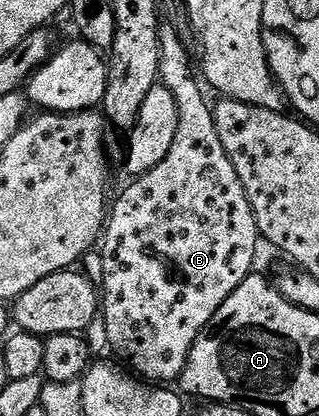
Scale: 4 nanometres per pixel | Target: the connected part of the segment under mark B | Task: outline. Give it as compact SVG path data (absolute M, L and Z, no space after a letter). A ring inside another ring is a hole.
M160 25L159 28L159 82L169 92L173 92L173 100L177 100L177 137L173 140L173 148L169 148L169 156L157 164L149 172L138 175L123 190L123 195L119 199L114 199L109 210L109 217L105 222L105 229L101 235L101 247L103 246L103 286L101 282L101 323L103 330L107 333L107 340L112 350L121 358L119 359L126 367L129 367L138 377L153 384L167 384L176 381L184 370L188 362L188 354L196 342L197 336L213 320L217 308L229 300L246 278L256 269L255 257L259 254L261 247L261 235L257 228L257 220L253 216L253 208L245 196L245 188L237 176L237 168L233 168L233 160L229 160L229 152L225 152L225 144L221 144L221 135L217 132L215 123L215 111L212 103L207 103L207 98L203 95L205 86L197 77L197 70L191 67L191 54L187 51L187 46L183 43L183 38L179 35L179 30L175 26Z

